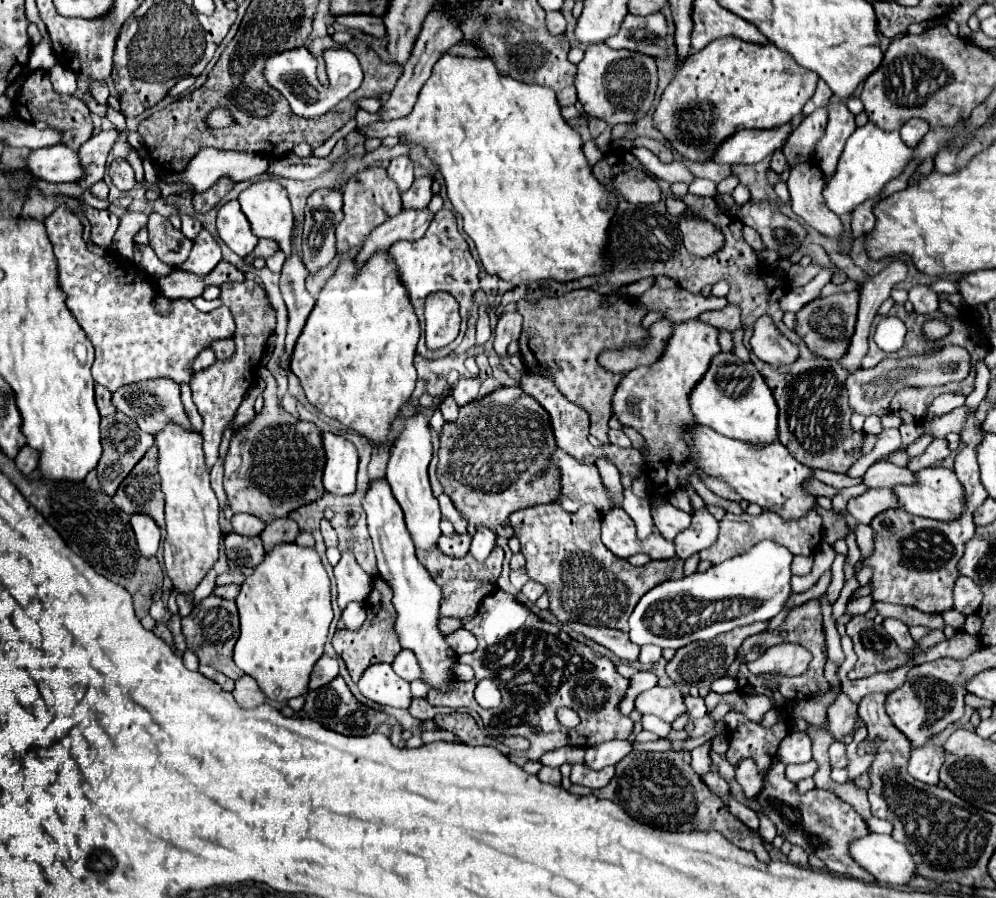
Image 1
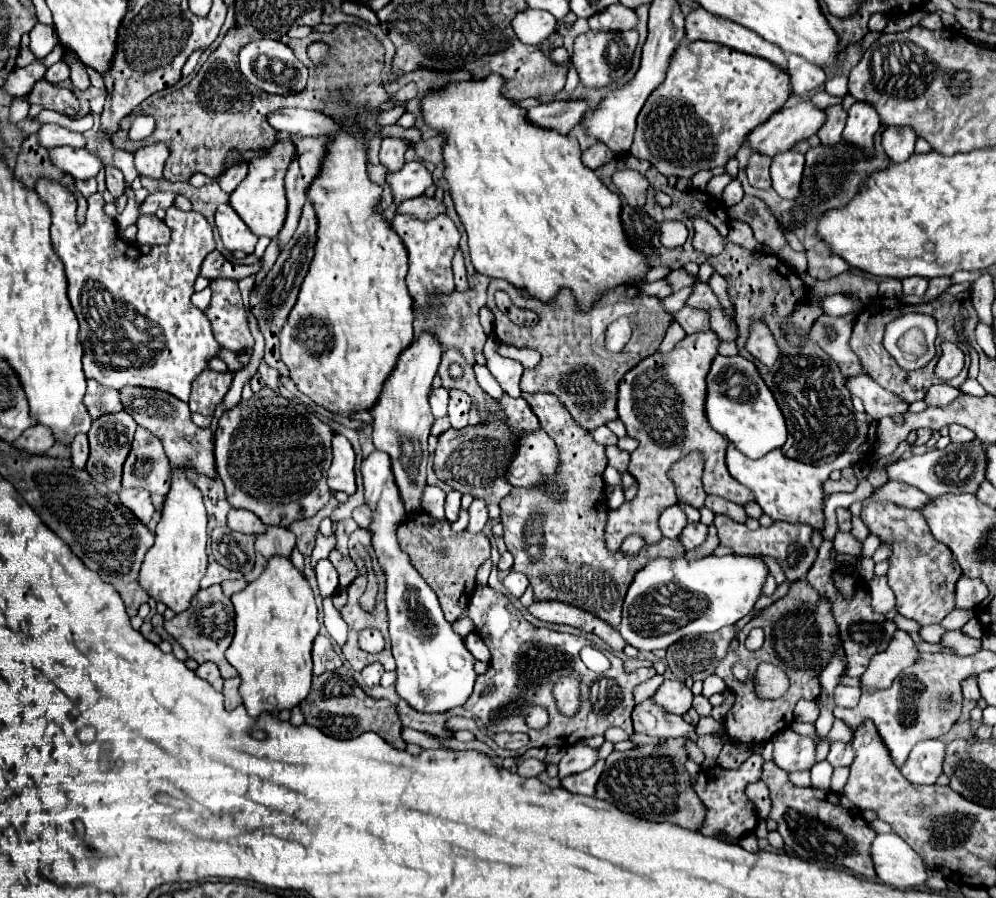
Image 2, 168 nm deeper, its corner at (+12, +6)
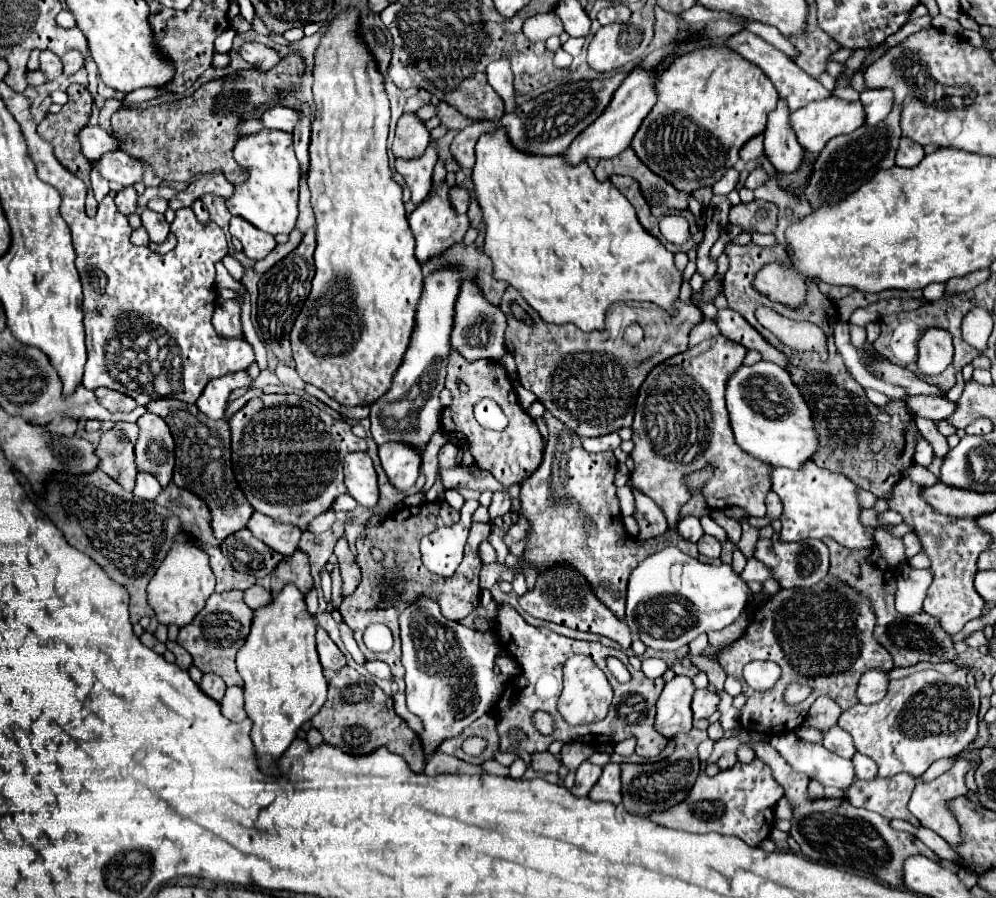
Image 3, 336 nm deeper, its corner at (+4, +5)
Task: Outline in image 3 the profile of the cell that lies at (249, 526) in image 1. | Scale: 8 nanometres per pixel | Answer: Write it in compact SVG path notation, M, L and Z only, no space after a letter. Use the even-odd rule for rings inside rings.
M258 511L252 513L246 527L252 531L252 535L256 535L256 539L268 543L268 547L272 547L274 551L278 551L282 555L292 555L294 549L298 547L300 535L302 535L302 531L298 527L278 523L272 517L262 515Z

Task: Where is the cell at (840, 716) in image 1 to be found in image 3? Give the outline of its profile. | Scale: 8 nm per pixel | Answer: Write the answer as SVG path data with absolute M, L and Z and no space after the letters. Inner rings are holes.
M882 669L866 671L860 677L860 683L858 683L858 701L864 703L864 705L876 703L876 701L880 701L884 697L886 687L888 687L886 671L882 671Z

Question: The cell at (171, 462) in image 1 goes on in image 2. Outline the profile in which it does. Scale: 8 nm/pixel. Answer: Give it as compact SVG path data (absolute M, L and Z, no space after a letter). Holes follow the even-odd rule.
M172 468L172 488L164 502L162 520L156 526L156 542L146 552L138 582L150 598L166 604L166 608L174 610L176 614L188 610L190 600L200 590L200 580L208 566L206 522L202 494L196 486L192 486L192 482L188 482L184 470L176 472L176 468Z

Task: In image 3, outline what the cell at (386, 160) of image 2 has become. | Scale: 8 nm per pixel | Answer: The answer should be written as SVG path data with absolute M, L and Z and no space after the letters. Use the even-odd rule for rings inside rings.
M402 115L396 125L396 135L392 143L392 153L400 159L418 159L430 143L430 133L424 123L414 115Z

